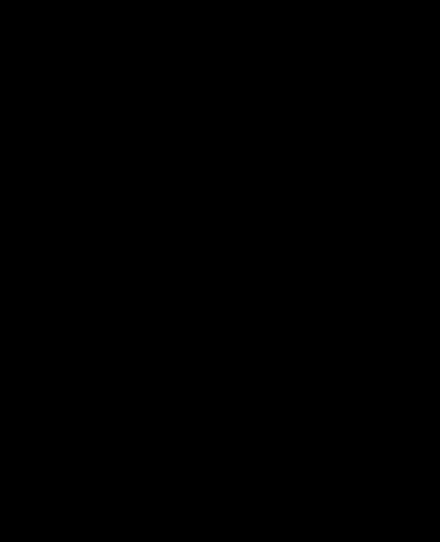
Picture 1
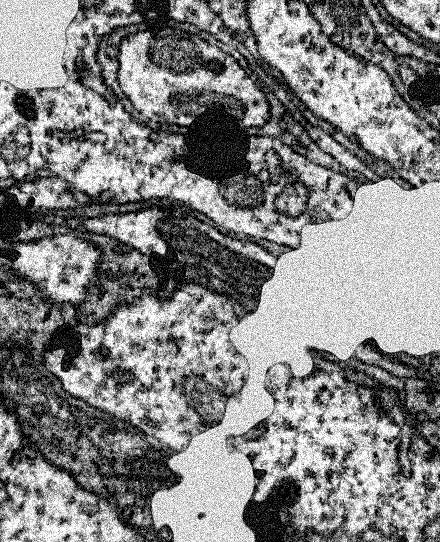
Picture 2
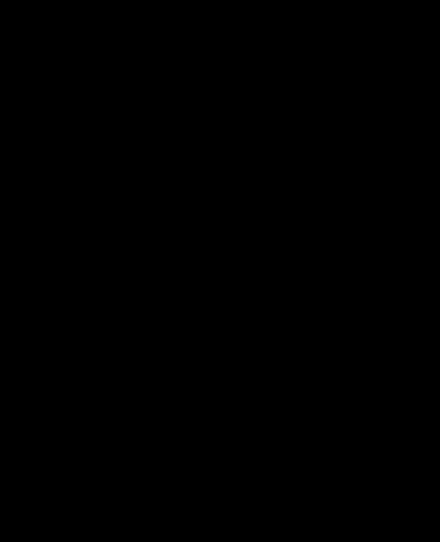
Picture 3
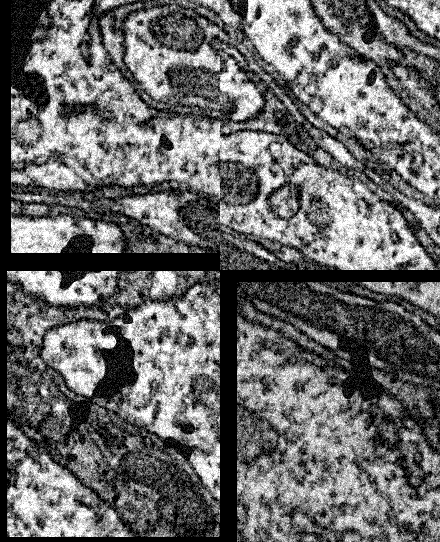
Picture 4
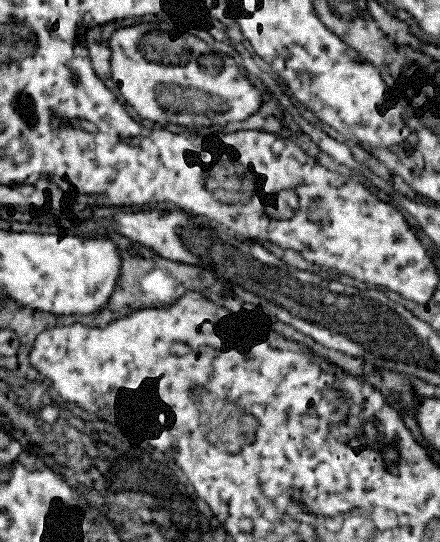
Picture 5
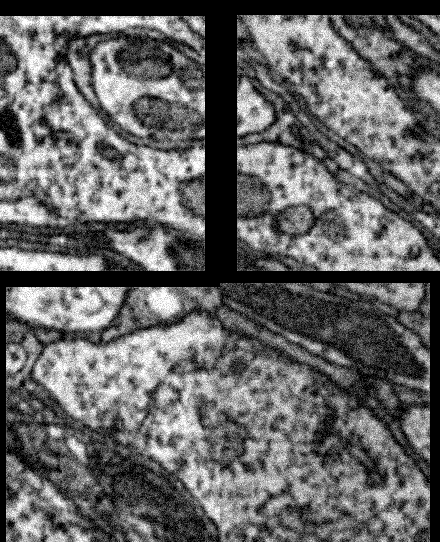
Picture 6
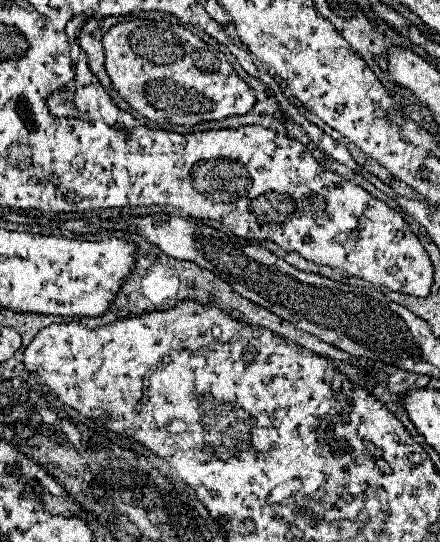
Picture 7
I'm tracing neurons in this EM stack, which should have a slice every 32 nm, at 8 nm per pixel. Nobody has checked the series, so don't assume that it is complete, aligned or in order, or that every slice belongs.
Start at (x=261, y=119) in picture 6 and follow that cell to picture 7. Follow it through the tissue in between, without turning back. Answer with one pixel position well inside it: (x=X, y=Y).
(x=168, y=75)

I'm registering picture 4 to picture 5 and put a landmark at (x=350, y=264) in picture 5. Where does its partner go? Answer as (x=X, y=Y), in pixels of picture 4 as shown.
(x=350, y=263)

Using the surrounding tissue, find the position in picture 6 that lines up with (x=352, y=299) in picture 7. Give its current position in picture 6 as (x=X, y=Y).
(x=341, y=310)

